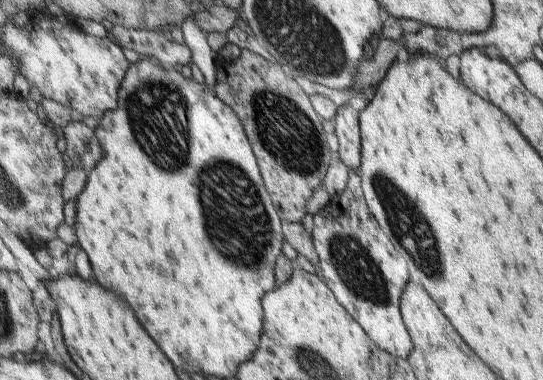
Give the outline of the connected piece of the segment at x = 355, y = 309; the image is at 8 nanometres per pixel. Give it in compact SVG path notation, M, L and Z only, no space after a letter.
M351 170L348 175L345 188L330 196L329 204L313 215L311 239L316 239L318 267L326 287L366 335L390 355L406 359L412 344L399 312L399 299L408 281L406 263L382 235L363 198L359 175Z

